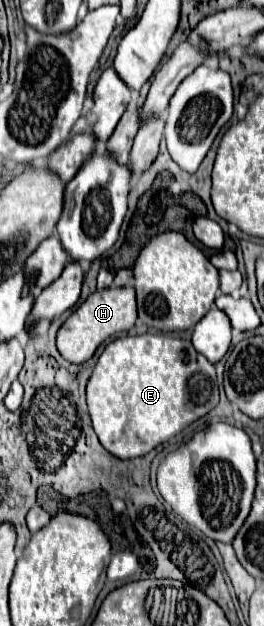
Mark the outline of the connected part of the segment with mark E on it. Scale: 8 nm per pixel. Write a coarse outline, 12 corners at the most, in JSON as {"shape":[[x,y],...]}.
{"shape":[[123,336],[87,384],[113,456],[145,456],[219,404],[189,340]]}

